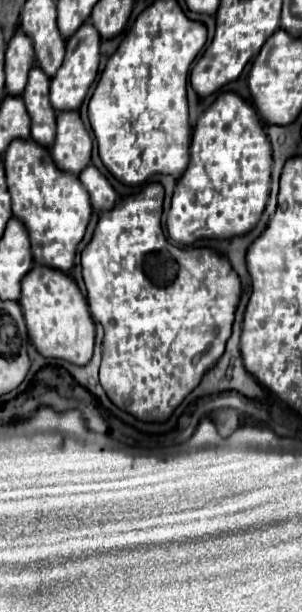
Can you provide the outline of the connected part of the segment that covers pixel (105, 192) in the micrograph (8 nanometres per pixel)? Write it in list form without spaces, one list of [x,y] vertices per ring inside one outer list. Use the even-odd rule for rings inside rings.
[[[94,165],[86,167],[86,171],[82,171],[82,175],[78,175],[78,177],[80,177],[82,185],[86,187],[86,191],[90,193],[90,201],[96,211],[110,211],[114,207],[116,191]]]

